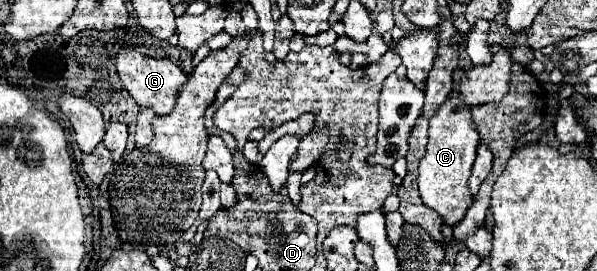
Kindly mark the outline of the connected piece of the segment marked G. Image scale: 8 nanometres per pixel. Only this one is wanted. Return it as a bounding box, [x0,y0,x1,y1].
[117,48,187,116]

